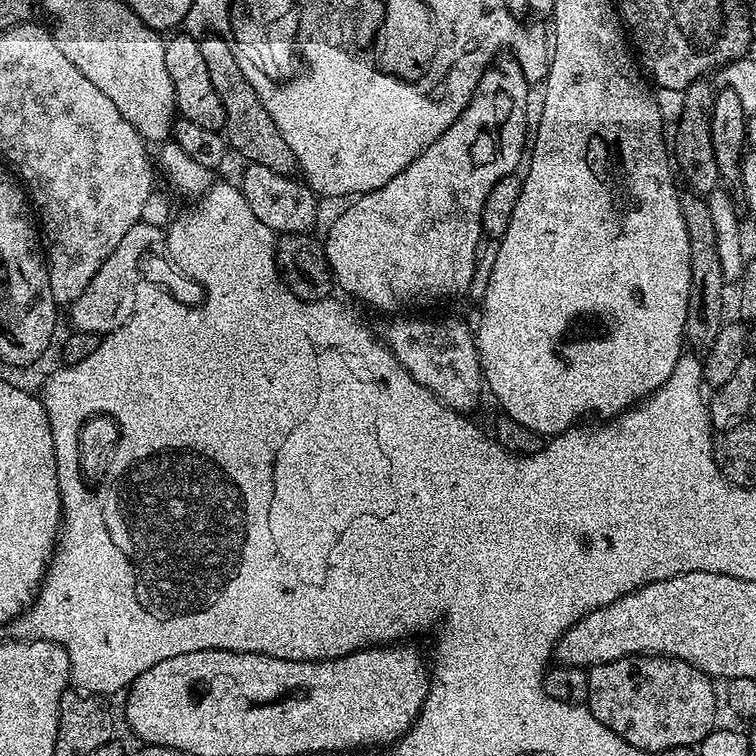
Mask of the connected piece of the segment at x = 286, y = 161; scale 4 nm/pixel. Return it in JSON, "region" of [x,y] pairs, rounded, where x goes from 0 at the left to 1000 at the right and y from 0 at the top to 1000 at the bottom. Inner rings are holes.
{"region":[[[275,45],[265,53],[267,78],[272,82],[272,94],[278,98],[278,108],[283,108],[283,119],[288,119],[288,130],[294,130],[294,140],[299,146],[295,179],[299,190],[317,206],[324,206],[328,217],[345,217],[366,228],[369,233],[386,233],[393,226],[394,218],[389,209],[389,198],[378,193],[378,183],[362,167],[362,156],[347,140],[341,130],[340,112],[329,101],[320,98],[315,87],[315,77],[310,77],[310,66],[298,53],[284,45]]]}

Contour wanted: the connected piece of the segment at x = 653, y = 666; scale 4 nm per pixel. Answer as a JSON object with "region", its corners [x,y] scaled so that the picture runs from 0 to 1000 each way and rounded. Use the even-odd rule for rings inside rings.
{"region":[[[848,865],[817,870],[800,878],[784,878],[776,890],[780,913],[775,935],[779,943],[791,958],[812,966],[817,976],[833,981],[833,987],[839,987],[848,997],[872,997],[888,988],[915,989],[948,962],[950,910],[942,906],[946,905],[943,896],[913,881],[913,876],[893,873],[877,865]]]}

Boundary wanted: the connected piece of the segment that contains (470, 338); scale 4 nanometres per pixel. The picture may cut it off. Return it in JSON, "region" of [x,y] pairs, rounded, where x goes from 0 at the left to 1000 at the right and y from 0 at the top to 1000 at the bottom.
{"region":[[[529,415],[508,434],[507,454],[521,468],[521,474],[563,516],[569,516],[581,529],[610,548],[623,546],[623,540],[635,534],[635,517],[642,517],[640,491],[635,488],[635,466],[630,460],[626,435],[618,434],[608,423],[554,423],[550,415]]]}

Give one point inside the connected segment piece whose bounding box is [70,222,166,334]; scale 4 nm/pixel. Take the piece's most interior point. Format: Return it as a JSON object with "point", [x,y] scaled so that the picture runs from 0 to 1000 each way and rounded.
{"point":[138,401]}

